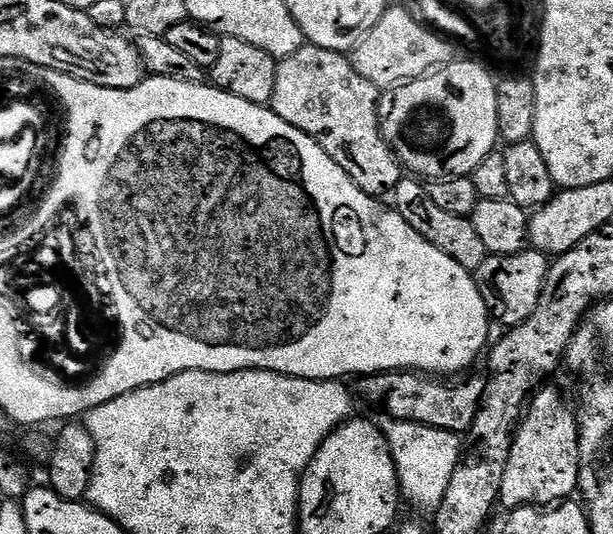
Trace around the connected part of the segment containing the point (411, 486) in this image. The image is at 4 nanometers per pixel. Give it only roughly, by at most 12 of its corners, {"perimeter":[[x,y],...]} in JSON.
{"perimeter":[[386,420],[405,501],[437,510],[463,439]]}

